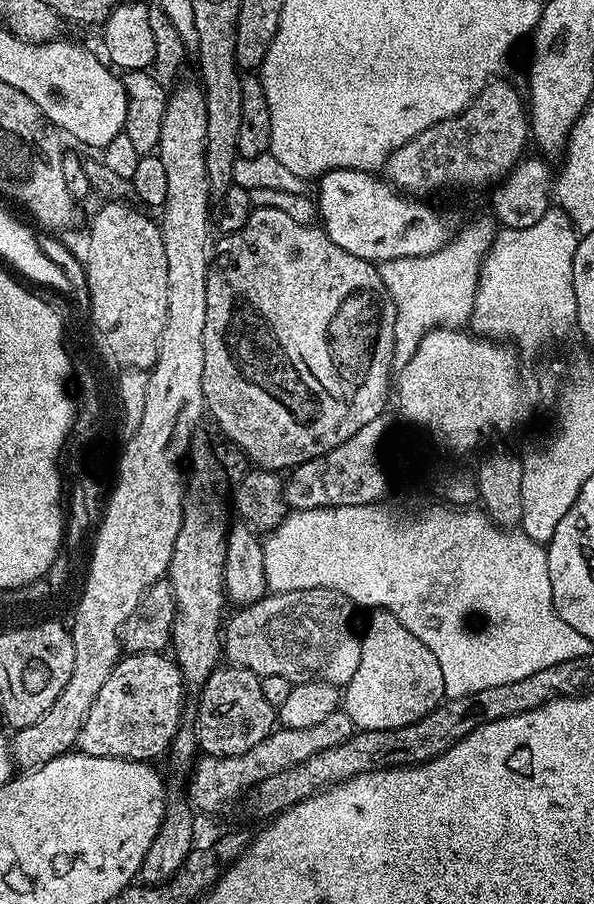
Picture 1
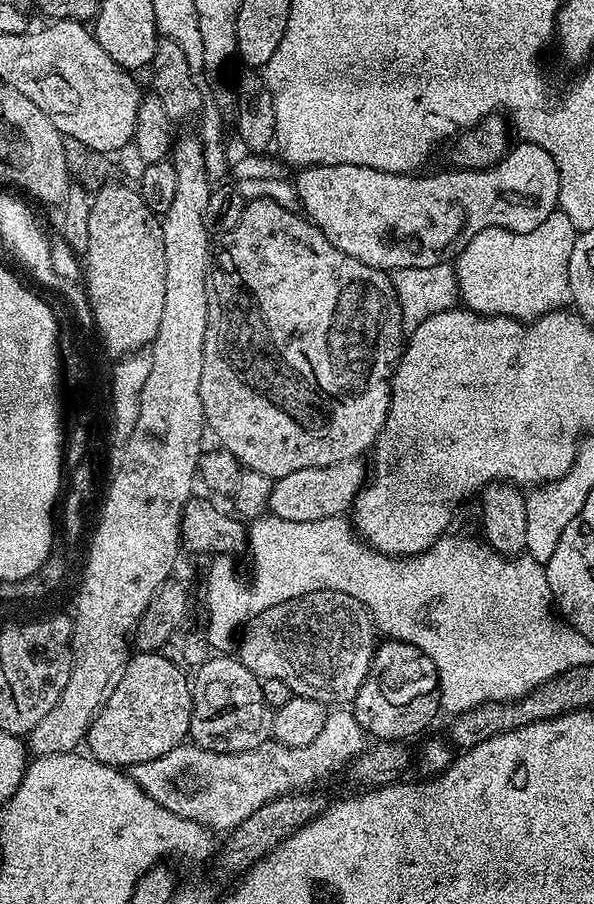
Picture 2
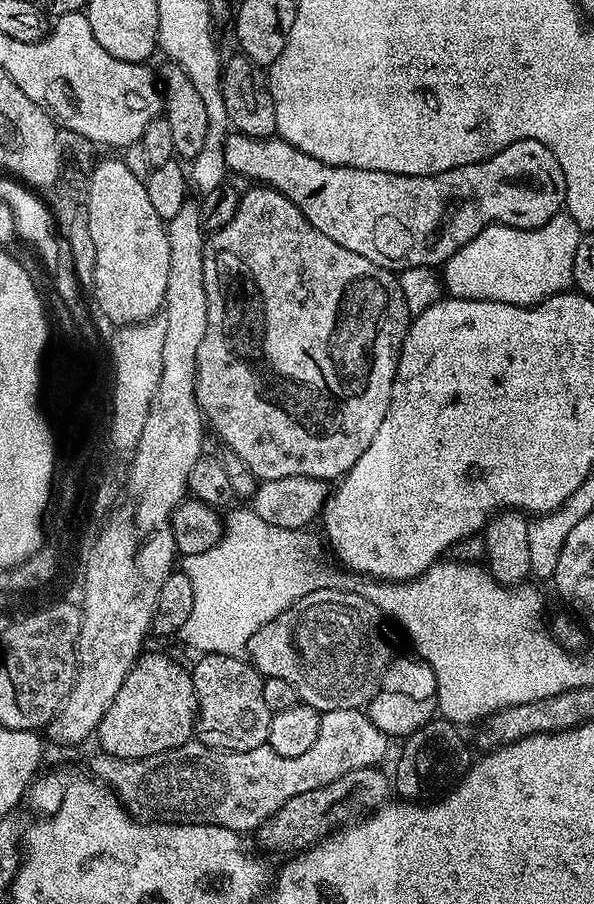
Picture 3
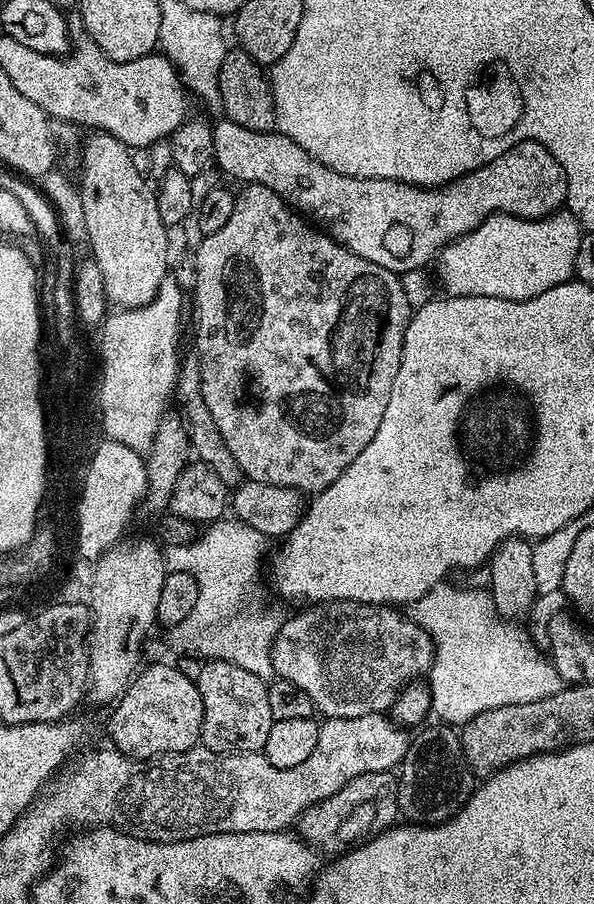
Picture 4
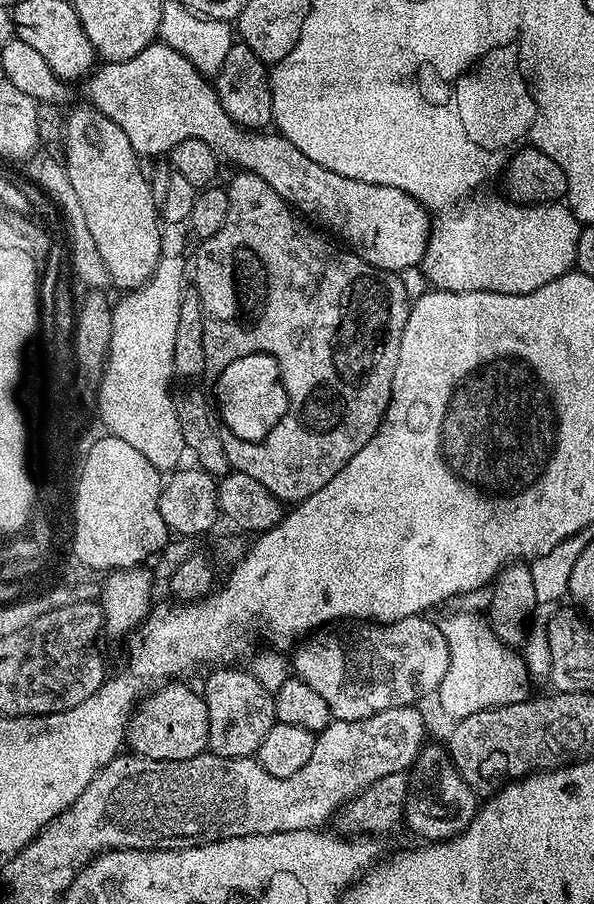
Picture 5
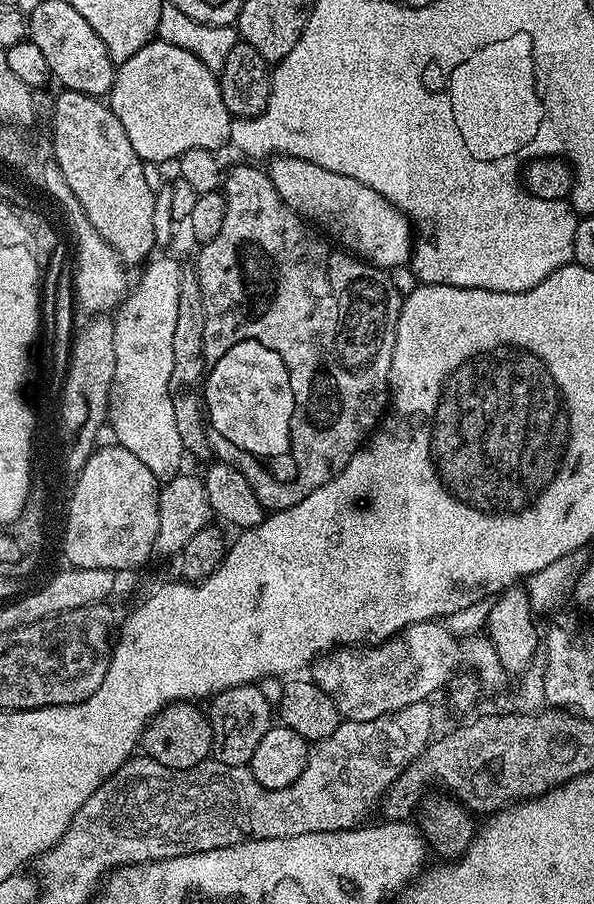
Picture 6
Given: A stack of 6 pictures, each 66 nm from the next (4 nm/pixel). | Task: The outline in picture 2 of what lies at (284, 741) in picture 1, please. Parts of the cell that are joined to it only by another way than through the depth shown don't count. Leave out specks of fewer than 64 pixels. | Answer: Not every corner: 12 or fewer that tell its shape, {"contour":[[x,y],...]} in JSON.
{"contour":[[332,710],[291,748],[185,742],[130,775],[166,810],[224,834],[365,747]]}

